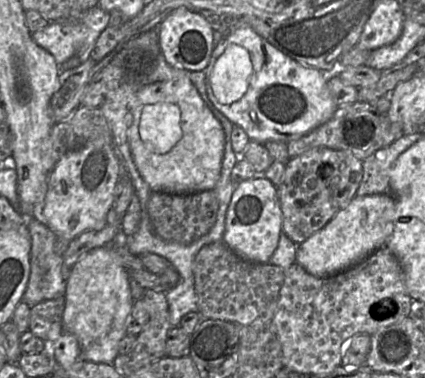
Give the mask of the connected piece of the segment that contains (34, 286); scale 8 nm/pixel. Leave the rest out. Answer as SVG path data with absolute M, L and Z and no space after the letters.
M24 217L31 239L30 276L21 301L31 307L43 300L64 296L70 269L54 252L56 235L34 217Z

